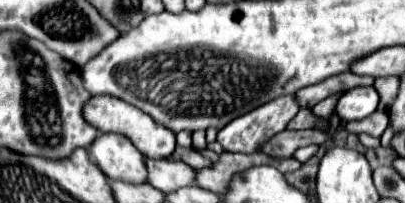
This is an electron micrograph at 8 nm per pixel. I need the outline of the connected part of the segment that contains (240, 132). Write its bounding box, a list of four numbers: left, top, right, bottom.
[217,95,299,153]

